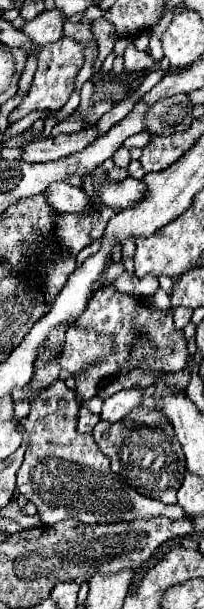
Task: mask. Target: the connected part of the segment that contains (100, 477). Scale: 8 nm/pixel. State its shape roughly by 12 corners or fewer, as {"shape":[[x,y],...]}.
{"shape":[[51,384],[21,420],[17,490],[43,524],[185,518],[117,478]]}

